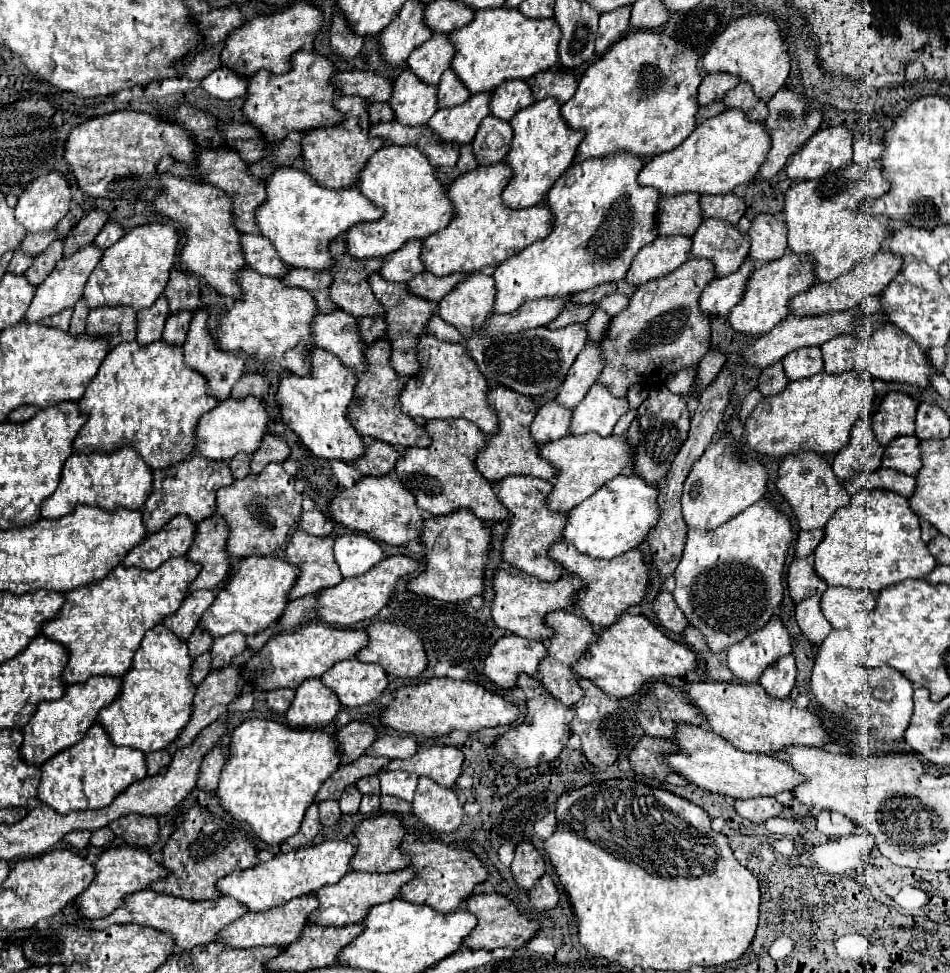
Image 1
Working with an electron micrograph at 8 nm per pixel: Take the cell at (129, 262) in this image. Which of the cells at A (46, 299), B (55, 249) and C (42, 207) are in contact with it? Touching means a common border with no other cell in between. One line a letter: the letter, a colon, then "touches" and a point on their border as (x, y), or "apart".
A: touches (90, 274)
B: apart
C: apart

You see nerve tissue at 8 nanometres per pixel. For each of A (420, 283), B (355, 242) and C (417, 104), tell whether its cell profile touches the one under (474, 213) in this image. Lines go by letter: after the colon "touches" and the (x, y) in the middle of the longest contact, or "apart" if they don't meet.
A: touches (444, 275)
B: touches (450, 218)
C: apart

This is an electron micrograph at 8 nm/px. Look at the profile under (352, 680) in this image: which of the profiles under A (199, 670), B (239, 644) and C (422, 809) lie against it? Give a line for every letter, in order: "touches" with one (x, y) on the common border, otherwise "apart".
A: apart
B: apart
C: apart

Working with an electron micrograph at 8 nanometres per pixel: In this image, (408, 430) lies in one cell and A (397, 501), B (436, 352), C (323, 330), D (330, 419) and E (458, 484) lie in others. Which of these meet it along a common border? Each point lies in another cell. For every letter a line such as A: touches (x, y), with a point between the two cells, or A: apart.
A: apart
B: touches (400, 404)
C: touches (364, 359)
D: touches (349, 406)
E: touches (426, 435)

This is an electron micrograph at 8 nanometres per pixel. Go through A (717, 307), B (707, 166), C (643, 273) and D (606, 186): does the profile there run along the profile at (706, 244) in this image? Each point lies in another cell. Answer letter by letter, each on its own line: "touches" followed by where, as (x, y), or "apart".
A: touches (733, 271)
B: apart
C: touches (690, 246)
D: apart

